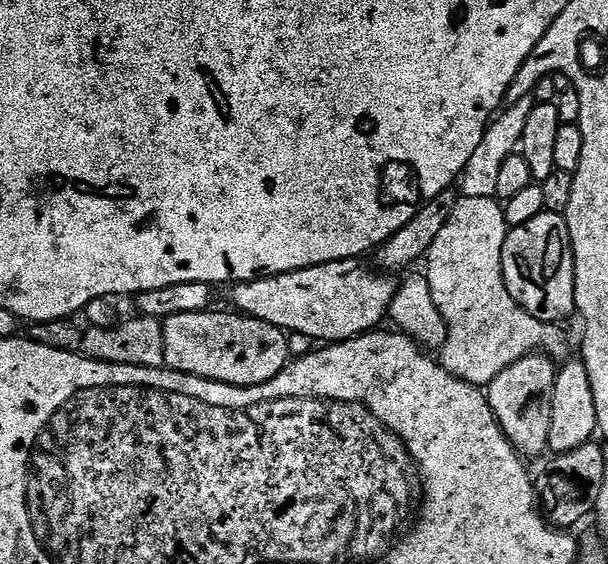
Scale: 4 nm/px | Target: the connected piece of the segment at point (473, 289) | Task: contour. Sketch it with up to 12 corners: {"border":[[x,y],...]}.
{"border":[[462,196],[424,259],[442,367],[479,388],[561,325],[508,292],[506,211]]}

